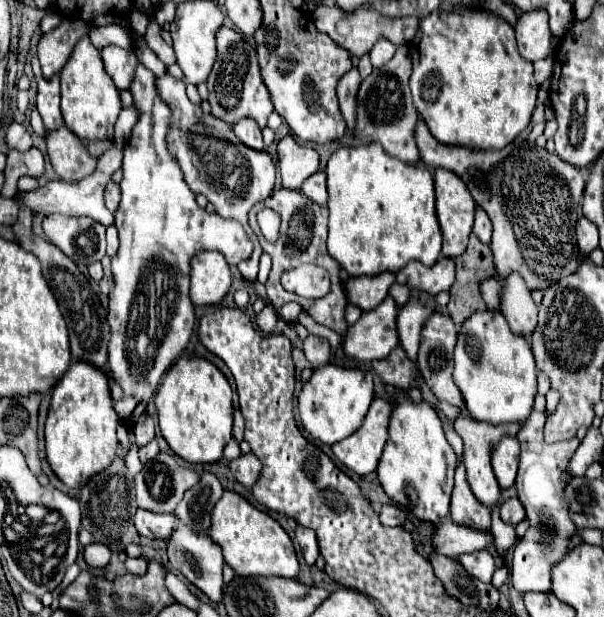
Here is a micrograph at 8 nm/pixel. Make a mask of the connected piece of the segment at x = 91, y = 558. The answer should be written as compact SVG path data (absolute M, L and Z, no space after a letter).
M88 544L84 548L84 560L94 568L104 568L110 562L110 548L104 544Z

